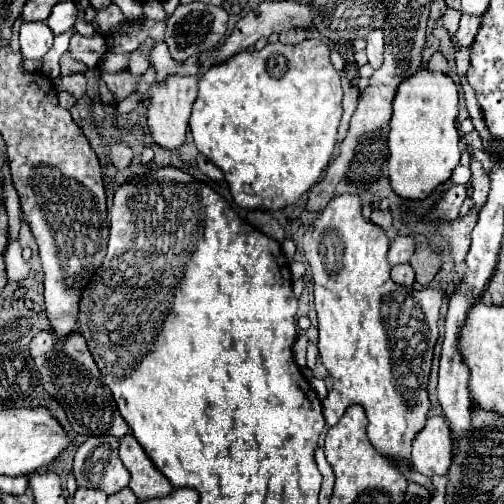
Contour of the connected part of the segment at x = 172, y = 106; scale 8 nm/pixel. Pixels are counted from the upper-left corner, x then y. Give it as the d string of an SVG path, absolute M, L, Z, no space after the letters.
M173 74L163 82L153 82L149 86L149 108L147 108L147 124L153 140L163 148L177 148L185 140L187 124L191 116L191 106L197 96L197 78Z

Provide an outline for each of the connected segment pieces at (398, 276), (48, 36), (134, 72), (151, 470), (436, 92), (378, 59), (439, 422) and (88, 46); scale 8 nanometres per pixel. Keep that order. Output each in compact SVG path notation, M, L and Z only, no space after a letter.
M401 264L401 266L393 266L391 268L391 278L397 282L397 284L403 284L403 286L413 286L415 282L415 272L409 264Z
M23 22L19 30L19 42L21 42L21 54L25 58L39 60L53 46L53 32L45 22Z
M135 52L135 54L133 54L133 58L131 58L131 64L129 64L129 72L131 72L131 76L139 78L139 76L143 76L143 74L145 74L145 70L147 70L147 68L149 68L147 58L145 58L141 52Z
M125 434L119 440L119 456L131 474L129 488L139 500L161 498L173 490L171 482L155 468L141 444L135 440L135 436Z
M421 68L417 74L399 84L387 138L389 182L395 194L411 200L423 200L435 190L437 184L451 178L451 172L461 158L457 112L457 86L443 72Z
M381 30L377 32L371 32L367 36L367 58L369 58L369 64L379 70L381 64L383 64L383 52L385 52L385 36Z
M443 416L427 418L425 426L413 438L411 464L425 476L447 474L453 458L451 432Z
M75 32L71 36L71 44L69 44L69 50L67 54L77 60L77 62L83 62L87 64L87 68L97 68L99 60L109 52L109 46L107 46L107 38L99 32L95 32L95 36L87 38L87 36L81 36L79 32Z

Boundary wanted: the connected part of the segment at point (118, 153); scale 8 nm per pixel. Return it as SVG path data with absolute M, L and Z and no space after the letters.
M109 142L111 146L111 162L119 168L127 166L133 158L133 150L127 146L127 144L121 144L121 142Z

